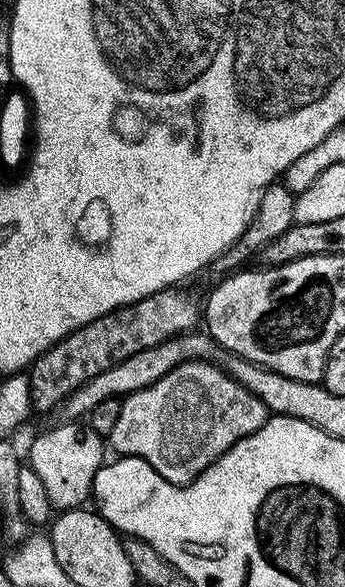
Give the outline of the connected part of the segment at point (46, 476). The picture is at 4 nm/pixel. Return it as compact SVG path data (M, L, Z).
M80 421L57 423L47 428L28 447L27 466L38 473L46 497L57 512L72 511L75 507L84 507L89 502L94 477L98 469L104 466L106 443L101 435L94 433L94 429Z

